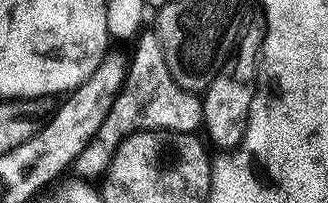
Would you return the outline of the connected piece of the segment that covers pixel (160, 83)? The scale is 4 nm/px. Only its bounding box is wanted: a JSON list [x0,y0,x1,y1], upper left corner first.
[76,32,203,179]

